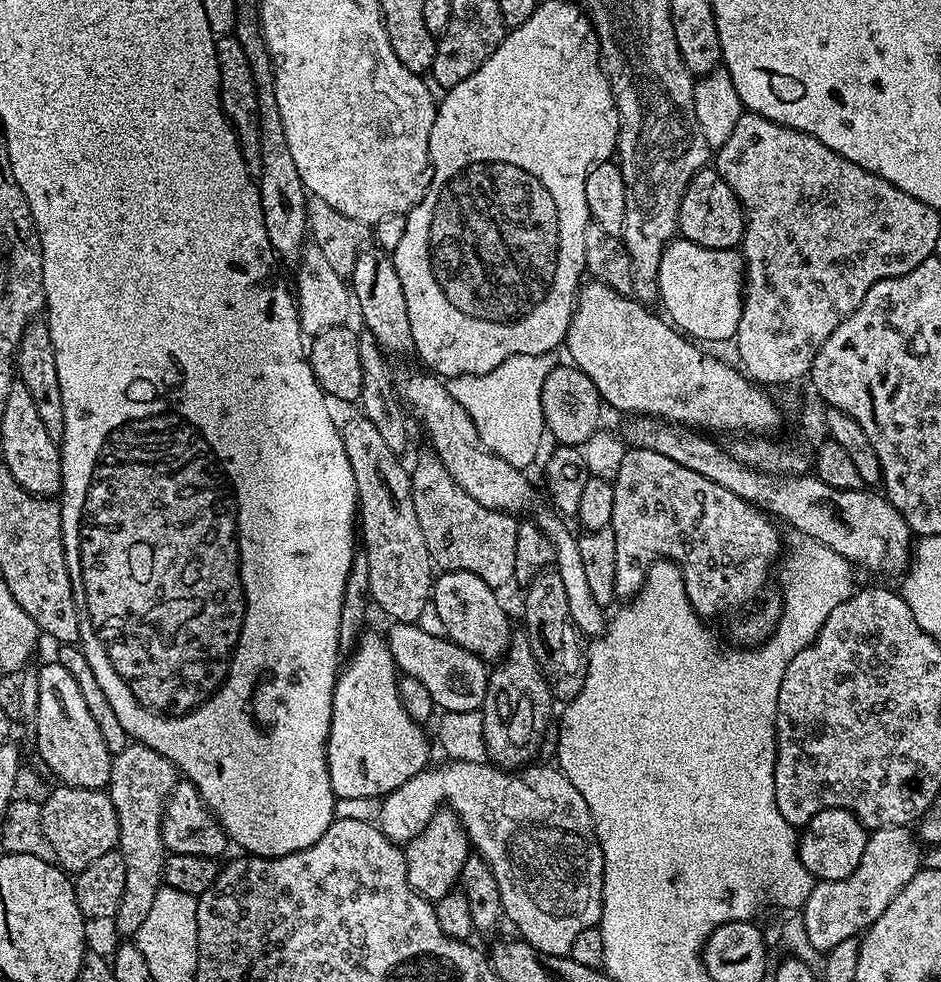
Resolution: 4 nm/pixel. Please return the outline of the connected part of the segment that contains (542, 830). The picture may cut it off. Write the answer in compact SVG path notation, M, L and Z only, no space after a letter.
M449 759L441 768L429 766L424 771L418 773L414 778L410 778L410 782L406 782L402 786L398 786L398 790L394 790L388 796L383 797L382 803L378 808L378 827L380 832L394 844L401 846L407 845L420 831L423 830L430 822L430 818L435 812L441 811L442 806L447 805L451 811L464 823L464 829L468 835L468 843L474 849L475 855L478 855L488 863L490 868L494 870L494 878L498 878L498 894L502 894L502 906L504 907L504 916L514 927L517 928L519 935L531 948L537 948L539 952L543 952L545 956L567 956L571 953L574 946L574 938L578 938L578 934L582 934L582 930L590 930L597 927L602 914L602 886L604 885L604 855L602 854L602 846L596 837L594 830L594 822L590 814L590 806L586 806L586 798L582 798L582 794L578 794L578 790L574 790L574 782L570 782L570 778L566 778L559 767L552 768L536 768L537 766L528 766L523 770L508 771L497 768L491 762L480 763L478 761L460 761Z

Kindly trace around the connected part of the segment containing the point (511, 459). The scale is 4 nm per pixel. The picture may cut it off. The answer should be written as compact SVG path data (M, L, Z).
M556 352L518 354L484 374L453 376L447 381L449 394L472 419L481 444L515 468L524 470L527 464L534 463L540 452L540 439L545 439L542 382L546 382L550 370L557 368L556 358Z

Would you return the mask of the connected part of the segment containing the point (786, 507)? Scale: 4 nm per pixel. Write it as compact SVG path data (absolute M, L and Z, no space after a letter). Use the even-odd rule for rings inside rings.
M636 416L629 420L632 421L630 421L629 424L622 429L622 435L631 447L649 448L658 454L666 454L666 458L674 458L674 462L678 462L678 466L686 466L686 470L694 470L694 474L702 474L702 478L710 478L710 482L718 482L718 486L726 486L726 490L730 490L730 494L734 494L738 498L747 500L750 504L755 504L757 508L767 512L769 516L779 518L781 521L783 521L782 519L786 520L788 523L793 524L791 527L795 529L795 531L800 532L804 536L813 536L814 539L818 542L822 542L830 550L834 550L838 554L842 554L842 558L846 558L854 566L860 567L861 564L862 567L869 568L872 572L885 572L888 576L898 575L897 577L899 577L901 574L907 573L910 567L910 561L914 555L914 533L912 533L910 526L904 521L904 516L902 514L898 514L898 510L891 502L888 501L888 497L881 494L879 491L859 488L858 490L842 490L839 492L836 488L826 486L826 482L822 482L815 474L788 474L785 476L780 474L771 474L772 476L767 476L764 472L755 472L754 469L747 468L746 465L739 464L736 460L731 460L731 458L728 457L714 441L707 440L707 438L712 438L701 434L699 431L686 428L682 424L673 424L666 420L658 420L655 416Z

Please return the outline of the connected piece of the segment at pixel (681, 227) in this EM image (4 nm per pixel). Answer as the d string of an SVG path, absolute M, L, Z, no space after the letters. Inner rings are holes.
M705 166L686 186L678 210L678 232L681 237L707 248L736 248L744 238L744 208L715 167Z

